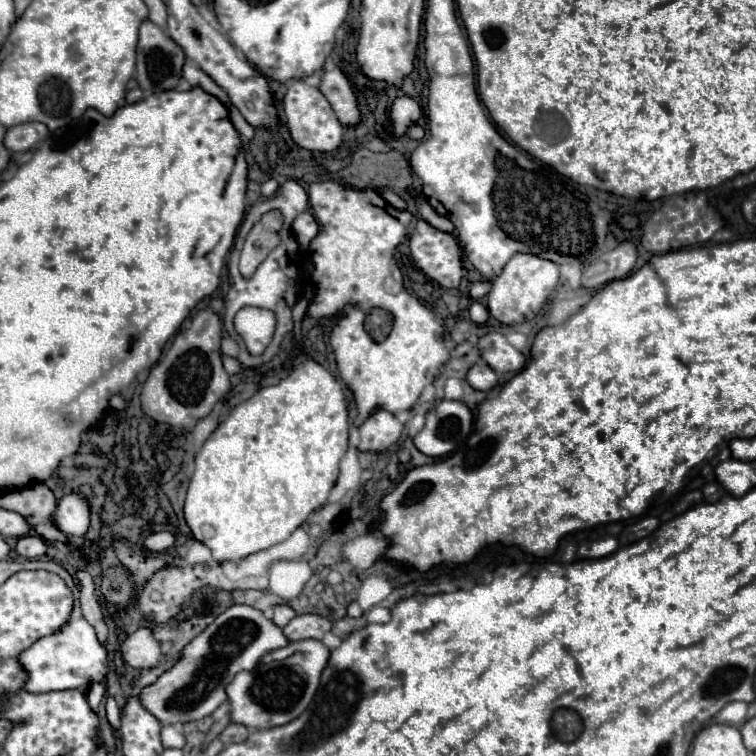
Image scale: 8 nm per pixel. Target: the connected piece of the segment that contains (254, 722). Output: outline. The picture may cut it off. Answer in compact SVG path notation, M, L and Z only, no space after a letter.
M302 639L298 643L288 643L284 649L268 653L254 671L238 673L226 687L228 701L232 705L230 719L246 725L248 729L268 729L290 723L312 701L328 657L330 651L318 639Z

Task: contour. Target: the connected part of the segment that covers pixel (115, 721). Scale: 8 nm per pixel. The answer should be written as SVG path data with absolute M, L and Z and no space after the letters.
M112 695L106 697L106 719L114 731L114 737L120 739L120 707Z

